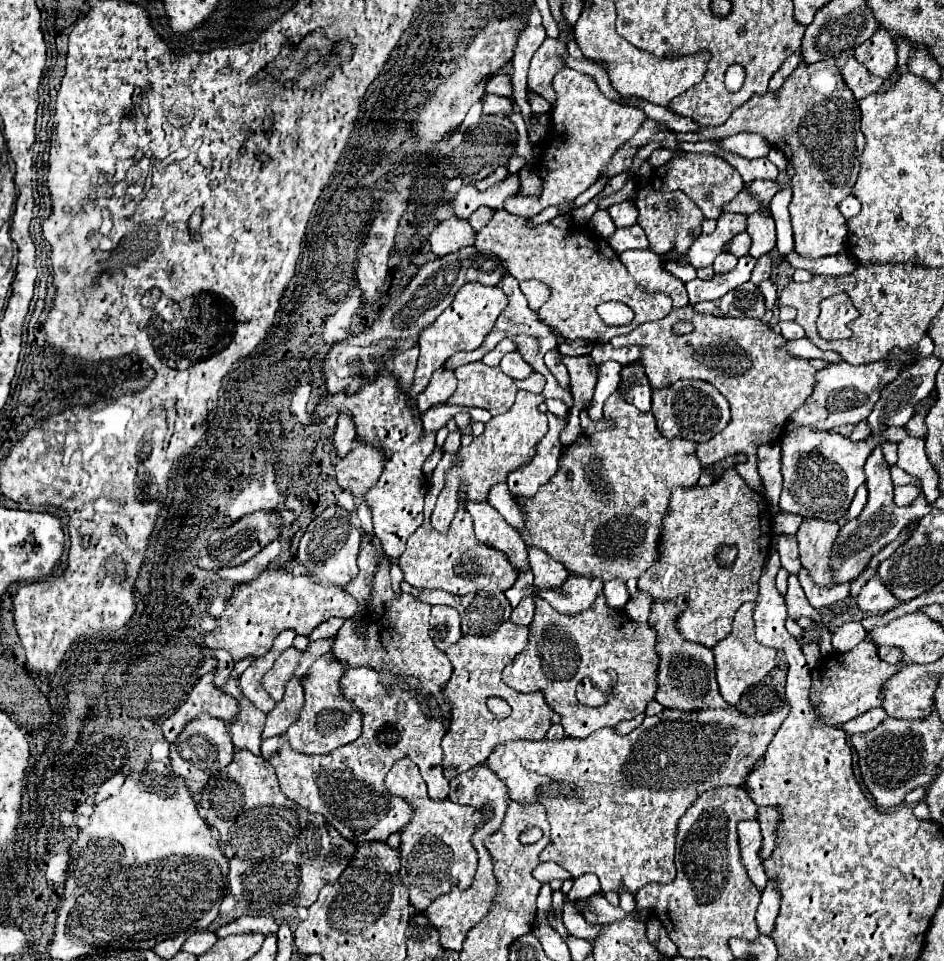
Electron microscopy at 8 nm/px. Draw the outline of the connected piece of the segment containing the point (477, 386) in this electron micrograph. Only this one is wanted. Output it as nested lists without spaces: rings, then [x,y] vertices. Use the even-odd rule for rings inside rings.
[[[475,361],[475,363],[465,363],[461,367],[455,369],[455,377],[459,379],[459,387],[455,391],[455,395],[451,395],[445,403],[449,405],[461,405],[461,407],[481,407],[481,409],[487,409],[491,411],[491,415],[499,415],[499,413],[505,413],[511,409],[513,401],[515,401],[515,395],[519,389],[525,389],[525,391],[531,391],[535,395],[539,395],[545,387],[545,379],[541,373],[533,373],[531,377],[523,379],[523,381],[517,381],[517,379],[511,379],[507,377],[499,367],[489,367],[485,365],[483,361]]]

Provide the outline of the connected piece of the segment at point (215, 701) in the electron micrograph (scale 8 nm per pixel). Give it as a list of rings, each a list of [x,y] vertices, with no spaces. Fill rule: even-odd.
[[[207,673],[199,677],[199,681],[189,691],[189,697],[185,699],[185,703],[165,719],[163,735],[165,739],[169,739],[169,743],[173,743],[179,737],[179,731],[183,731],[185,725],[195,717],[199,717],[201,713],[209,713],[211,717],[223,719],[225,723],[235,721],[235,717],[239,715],[239,711],[235,711],[239,709],[239,701],[223,693],[213,683],[213,679],[215,679],[215,673]]]

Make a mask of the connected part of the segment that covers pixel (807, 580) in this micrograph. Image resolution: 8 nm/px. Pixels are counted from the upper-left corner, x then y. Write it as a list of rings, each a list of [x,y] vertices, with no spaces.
[[[803,569],[799,571],[799,583],[803,587],[803,591],[809,603],[811,603],[811,607],[817,609],[817,611],[823,609],[823,607],[827,607],[827,605],[831,605],[831,603],[835,603],[835,601],[839,601],[839,599],[849,597],[849,589],[851,589],[853,581],[855,579],[827,589],[827,587],[819,587],[819,585],[811,583],[811,577],[807,575],[807,571],[803,571]]]

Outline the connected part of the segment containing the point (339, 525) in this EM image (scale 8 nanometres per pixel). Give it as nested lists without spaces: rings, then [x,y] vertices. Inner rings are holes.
[[[333,505],[325,509],[319,517],[315,517],[299,543],[297,559],[307,567],[309,575],[315,575],[315,579],[323,585],[337,585],[345,587],[353,577],[358,574],[357,558],[361,547],[361,530],[351,523],[349,511],[345,511],[339,505]]]

